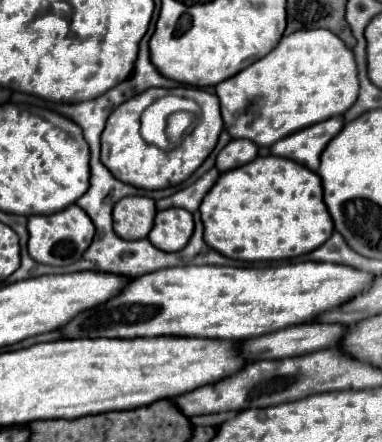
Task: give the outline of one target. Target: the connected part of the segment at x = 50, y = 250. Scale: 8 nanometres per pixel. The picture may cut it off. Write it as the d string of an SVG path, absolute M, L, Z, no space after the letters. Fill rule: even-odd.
M70 205L52 215L30 215L28 233L30 233L28 253L34 261L54 267L66 267L76 263L82 257L82 253L88 249L94 237L94 225L78 205Z

